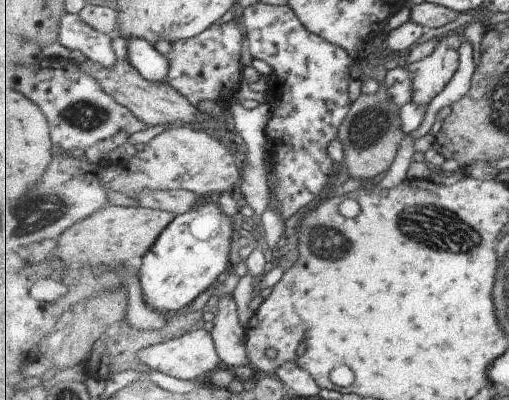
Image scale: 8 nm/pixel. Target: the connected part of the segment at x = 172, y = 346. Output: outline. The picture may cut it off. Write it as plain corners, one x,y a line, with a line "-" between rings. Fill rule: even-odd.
203,328
187,332
182,337
155,344
153,347
147,347
139,355
141,355
141,361
147,363
147,367
151,367
151,369
160,371
165,375
183,379
183,381
203,378
215,370
220,369
220,367
224,367
219,357
218,348
215,345
212,332
205,331

